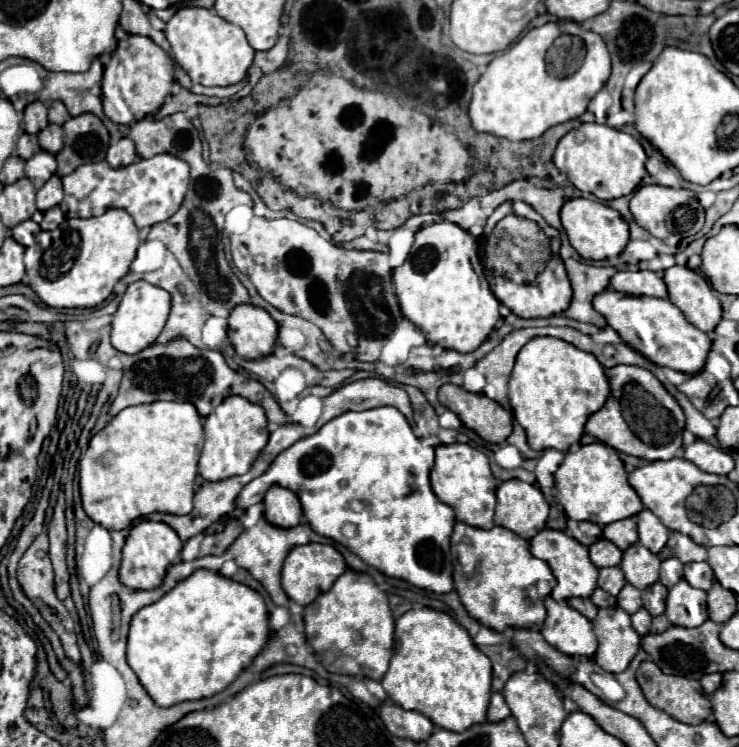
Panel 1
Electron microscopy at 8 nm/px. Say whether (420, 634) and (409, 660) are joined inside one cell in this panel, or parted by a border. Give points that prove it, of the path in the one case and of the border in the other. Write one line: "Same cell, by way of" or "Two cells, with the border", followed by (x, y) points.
Same cell, by way of (426, 656)

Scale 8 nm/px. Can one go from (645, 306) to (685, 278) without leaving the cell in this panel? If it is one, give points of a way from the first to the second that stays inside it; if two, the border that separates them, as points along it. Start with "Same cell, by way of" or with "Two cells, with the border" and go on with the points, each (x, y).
Two cells, with the border (668, 298), (675, 307), (681, 310), (681, 313), (685, 315), (689, 323), (711, 335)

